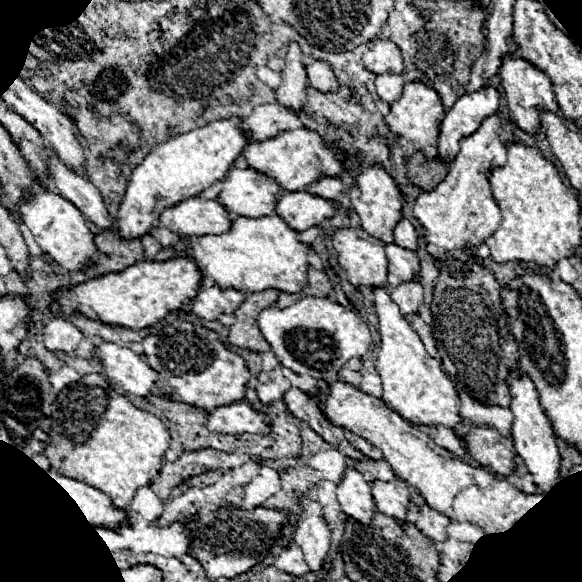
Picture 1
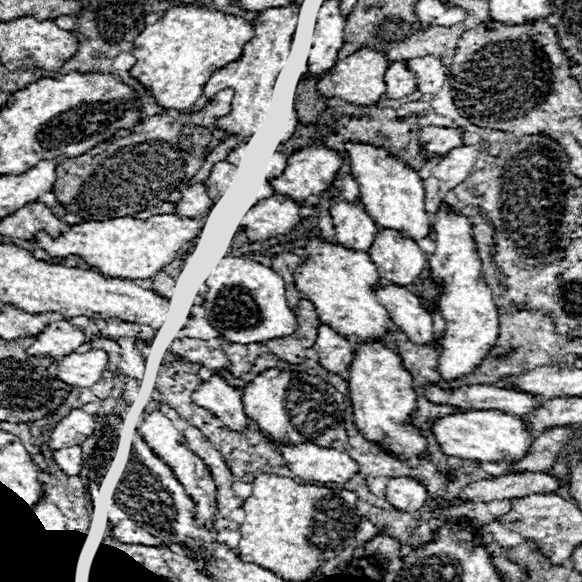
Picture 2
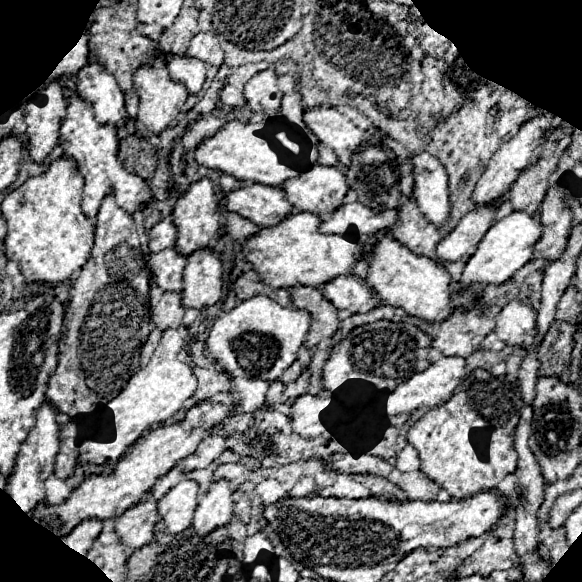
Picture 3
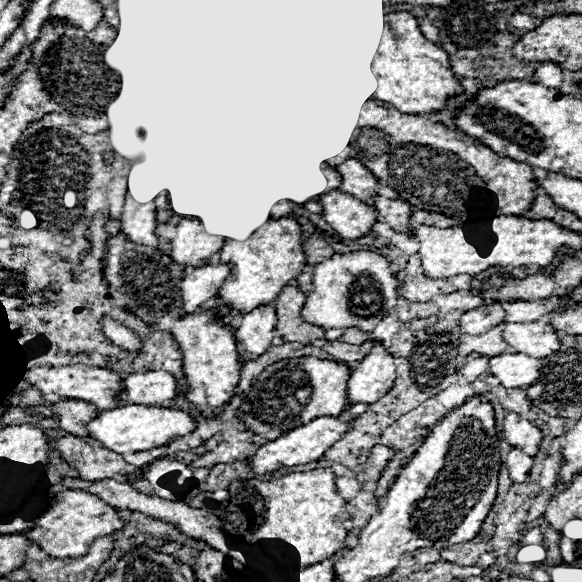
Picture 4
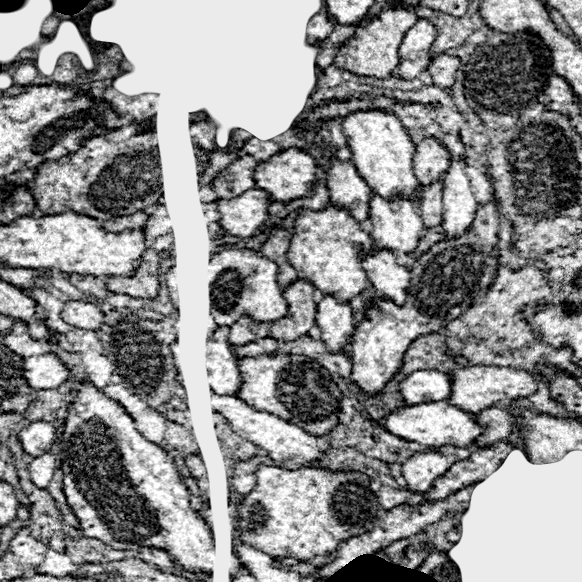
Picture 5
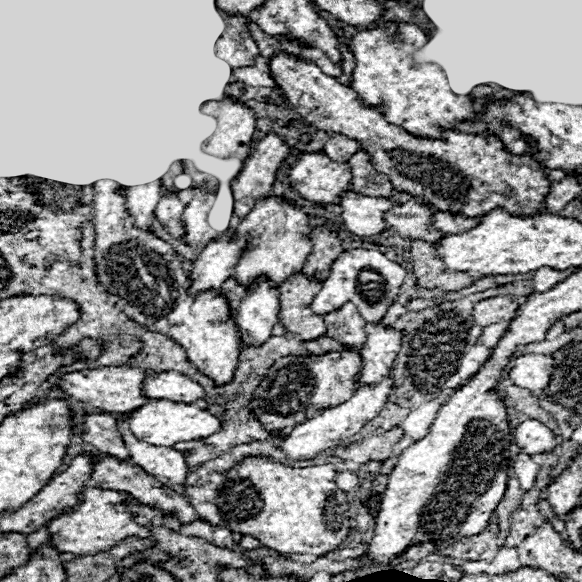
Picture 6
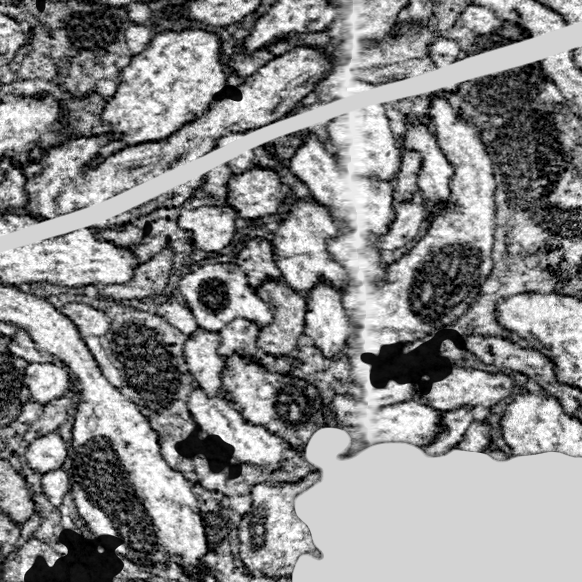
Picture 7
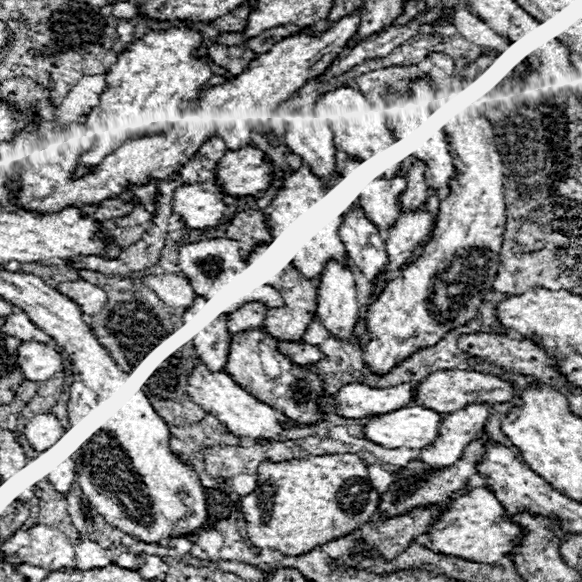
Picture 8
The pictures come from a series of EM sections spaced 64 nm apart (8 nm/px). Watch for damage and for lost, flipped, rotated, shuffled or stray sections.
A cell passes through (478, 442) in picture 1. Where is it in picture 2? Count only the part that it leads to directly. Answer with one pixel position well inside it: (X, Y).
(26, 224)

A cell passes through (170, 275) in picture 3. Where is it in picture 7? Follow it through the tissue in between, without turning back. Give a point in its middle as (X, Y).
(215, 192)

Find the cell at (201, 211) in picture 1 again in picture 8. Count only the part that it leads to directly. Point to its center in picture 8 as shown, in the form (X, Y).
(366, 250)

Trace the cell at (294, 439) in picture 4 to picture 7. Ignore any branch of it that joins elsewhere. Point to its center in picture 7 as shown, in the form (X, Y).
(249, 444)

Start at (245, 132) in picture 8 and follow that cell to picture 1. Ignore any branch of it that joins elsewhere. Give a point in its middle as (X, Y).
(404, 234)

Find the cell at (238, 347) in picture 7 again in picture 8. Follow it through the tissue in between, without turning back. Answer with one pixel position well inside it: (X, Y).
(251, 317)

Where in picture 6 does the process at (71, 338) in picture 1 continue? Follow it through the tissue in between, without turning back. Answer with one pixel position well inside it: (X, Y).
(168, 466)

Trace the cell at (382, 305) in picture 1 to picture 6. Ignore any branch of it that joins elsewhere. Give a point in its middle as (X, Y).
(502, 244)

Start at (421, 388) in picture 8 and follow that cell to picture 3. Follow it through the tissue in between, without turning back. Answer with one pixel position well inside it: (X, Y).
(511, 159)

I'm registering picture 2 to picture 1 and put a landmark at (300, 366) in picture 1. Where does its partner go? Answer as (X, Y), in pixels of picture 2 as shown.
(235, 333)

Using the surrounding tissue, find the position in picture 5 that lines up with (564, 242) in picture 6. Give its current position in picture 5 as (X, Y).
(8, 243)

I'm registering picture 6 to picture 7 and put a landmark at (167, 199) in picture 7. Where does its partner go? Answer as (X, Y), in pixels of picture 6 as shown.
(417, 185)

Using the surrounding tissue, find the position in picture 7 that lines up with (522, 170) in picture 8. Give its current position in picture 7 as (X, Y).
(513, 170)

